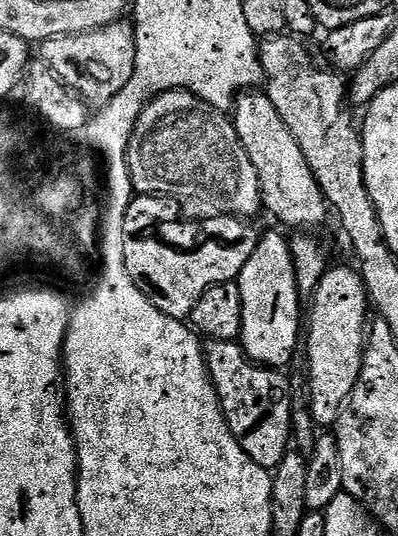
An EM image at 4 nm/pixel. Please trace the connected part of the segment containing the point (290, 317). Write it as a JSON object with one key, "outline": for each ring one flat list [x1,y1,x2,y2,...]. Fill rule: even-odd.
{"outline":[[264,233,257,248,253,248,253,256,249,256,245,268,241,268,237,281,243,305,239,333,243,351,260,366,287,368,295,349,301,346,301,299,293,272,290,241,279,234]]}

